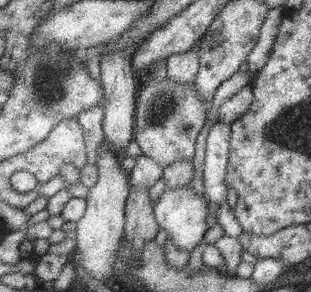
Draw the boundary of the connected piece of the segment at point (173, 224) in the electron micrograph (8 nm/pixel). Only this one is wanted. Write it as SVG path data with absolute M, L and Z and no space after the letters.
M189 183L178 189L164 189L153 206L153 216L157 227L168 234L168 238L178 250L192 251L206 232L204 219L207 215L208 197L206 193L196 194Z

